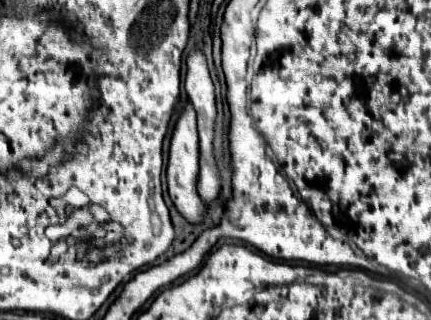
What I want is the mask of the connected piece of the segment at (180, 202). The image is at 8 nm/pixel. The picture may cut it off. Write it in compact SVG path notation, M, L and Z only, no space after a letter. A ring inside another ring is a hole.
M186 104L180 118L176 120L170 150L168 150L168 168L166 168L166 180L168 180L168 194L176 206L176 210L192 224L200 222L204 216L204 202L200 200L196 192L196 178L198 178L198 130L196 130L196 114L192 104Z

